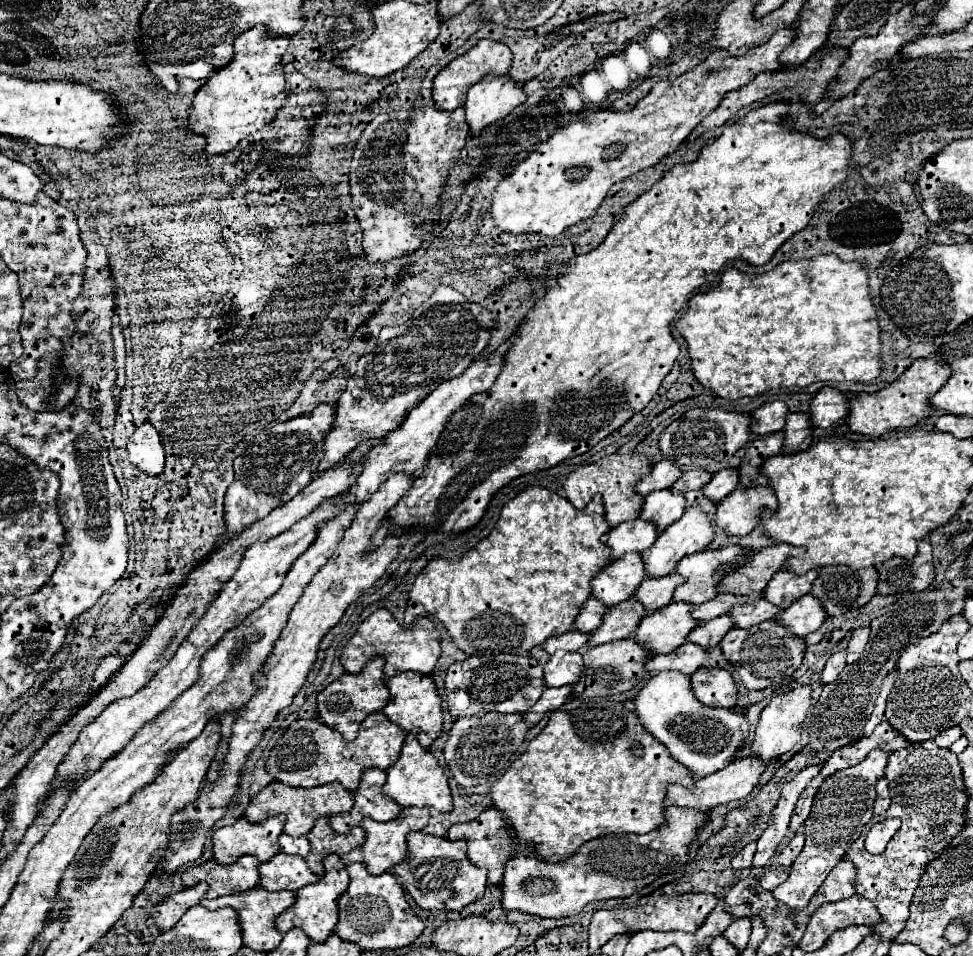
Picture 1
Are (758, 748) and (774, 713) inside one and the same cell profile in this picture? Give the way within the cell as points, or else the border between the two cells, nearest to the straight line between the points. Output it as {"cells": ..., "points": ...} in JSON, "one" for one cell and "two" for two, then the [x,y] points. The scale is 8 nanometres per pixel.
{"cells":"one","points":[[771,733]]}

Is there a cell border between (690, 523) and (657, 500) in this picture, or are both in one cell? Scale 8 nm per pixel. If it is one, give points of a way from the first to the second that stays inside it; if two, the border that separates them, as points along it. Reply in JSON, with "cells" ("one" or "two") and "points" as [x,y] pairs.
{"cells":"two","points":[[659,532],[662,532],[664,531],[664,529],[667,529],[672,523],[674,523],[674,521],[678,521],[678,519],[681,519],[687,507]]}

